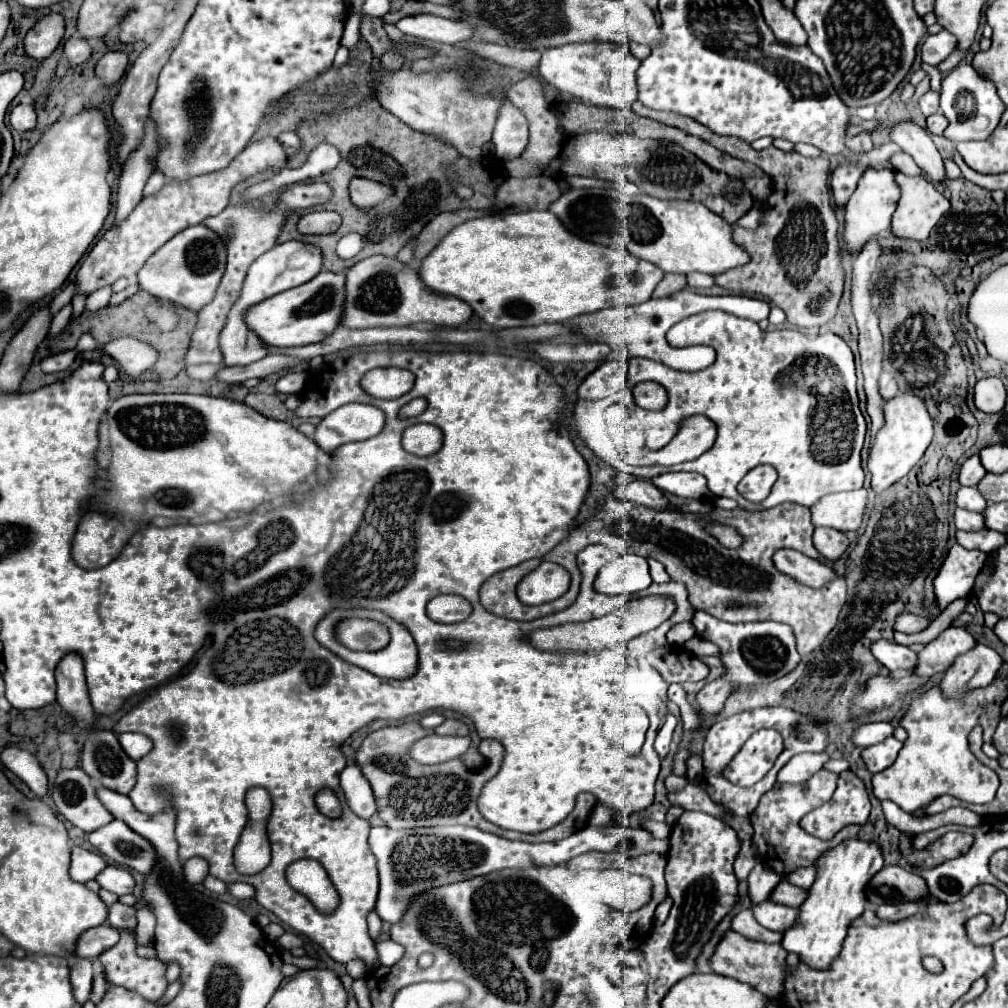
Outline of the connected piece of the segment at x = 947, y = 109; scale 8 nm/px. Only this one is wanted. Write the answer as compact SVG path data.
M960 63L956 69L952 69L946 79L942 81L942 95L940 95L940 109L950 121L948 129L944 131L944 137L950 141L982 141L992 135L996 129L1002 113L1004 103L1000 101L996 87L988 83L986 77L982 77L970 63Z

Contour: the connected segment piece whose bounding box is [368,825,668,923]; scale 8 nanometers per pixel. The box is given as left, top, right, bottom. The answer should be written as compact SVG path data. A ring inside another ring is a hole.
M446 825L446 827L414 827L414 829L388 829L370 827L368 845L378 859L380 871L380 893L376 901L376 913L382 921L396 923L402 919L410 899L430 887L440 887L442 883L456 883L460 879L470 879L474 875L486 875L490 871L506 867L532 867L532 865L560 865L568 859L588 853L588 851L618 851L628 857L654 851L662 853L668 849L668 839L658 841L648 831L640 827L584 827L568 839L556 843L522 843L486 833L476 827L466 825Z

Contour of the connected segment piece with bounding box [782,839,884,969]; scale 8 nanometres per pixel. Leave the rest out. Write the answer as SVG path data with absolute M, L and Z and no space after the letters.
M846 839L844 843L824 851L814 865L818 869L816 881L808 889L808 897L800 905L796 923L784 933L782 945L786 947L786 951L798 953L800 959L810 967L826 969L840 953L848 925L866 909L866 883L876 871L884 867L884 857L878 841Z

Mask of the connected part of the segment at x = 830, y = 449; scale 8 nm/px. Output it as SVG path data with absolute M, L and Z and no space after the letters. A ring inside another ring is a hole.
M702 311L702 313L696 313L692 317L688 317L672 328L666 334L667 341L673 347L682 348L690 345L708 345L714 348L716 351L716 363L712 363L708 369L702 369L702 371L696 371L696 373L678 373L674 369L664 369L662 363L656 363L656 361L648 361L648 359L640 357L630 357L630 353L627 353L626 364L626 381L622 385L622 389L616 389L614 395L606 397L610 399L610 429L614 429L614 425L618 423L638 423L638 419L644 419L644 433L646 433L646 447L650 450L661 449L666 446L674 437L674 431L678 429L678 423L682 417L690 417L690 415L706 415L710 417L714 423L716 423L716 429L718 429L718 437L716 437L716 443L710 451L706 451L704 455L700 455L700 459L694 459L690 463L682 463L682 465L676 465L676 467L662 467L662 465L648 465L647 467L628 467L629 473L637 478L652 479L654 475L660 475L660 473L666 473L666 471L694 471L694 473L700 473L707 479L708 489L715 497L732 497L738 501L740 507L744 509L752 509L752 511L760 511L760 509L770 509L778 503L798 503L798 505L804 505L804 507L810 507L812 503L816 503L822 495L828 495L828 493L836 493L836 491L852 491L852 489L862 489L862 483L864 483L864 471L860 467L860 449L862 449L862 443L864 443L864 433L866 433L866 423L864 423L864 417L860 413L860 407L858 407L858 395L856 395L856 371L854 371L854 353L850 351L850 347L846 345L846 341L842 337L838 337L836 333L832 331L826 331L822 335L816 335L816 337L808 337L804 335L802 331L796 331L796 329L774 329L774 331L762 331L758 327L758 323L754 321L748 321L748 319L740 319L740 317L734 317L730 313L724 313L724 311ZM646 379L652 379L652 381L658 381L662 383L666 389L668 389L668 405L666 409L662 411L646 411L638 407L638 409L632 409L632 415L630 415L630 409L626 409L626 399L622 401L624 393L626 397L630 395L632 397L632 385L638 383L638 381L646 381ZM762 463L768 463L772 465L776 471L778 471L778 479L770 491L770 495L762 501L762 503L752 503L748 499L744 499L738 491L736 491L736 485L740 483L740 479L756 465L762 465Z

